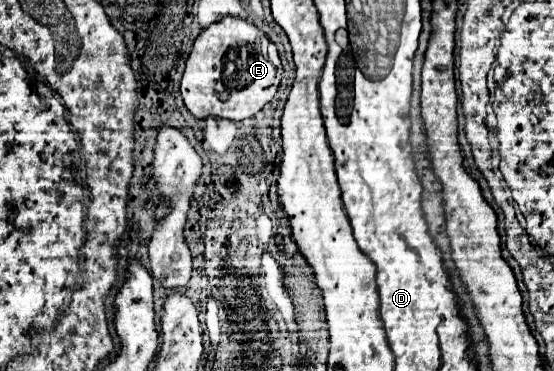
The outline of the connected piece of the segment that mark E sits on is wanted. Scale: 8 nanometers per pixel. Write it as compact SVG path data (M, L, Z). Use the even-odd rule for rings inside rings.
M226 16L220 22L204 28L196 38L194 48L186 60L186 70L180 82L180 92L186 108L196 118L228 118L234 122L252 118L260 112L276 94L282 78L282 62L276 46L254 24ZM228 92L228 100L220 100L220 94Z

